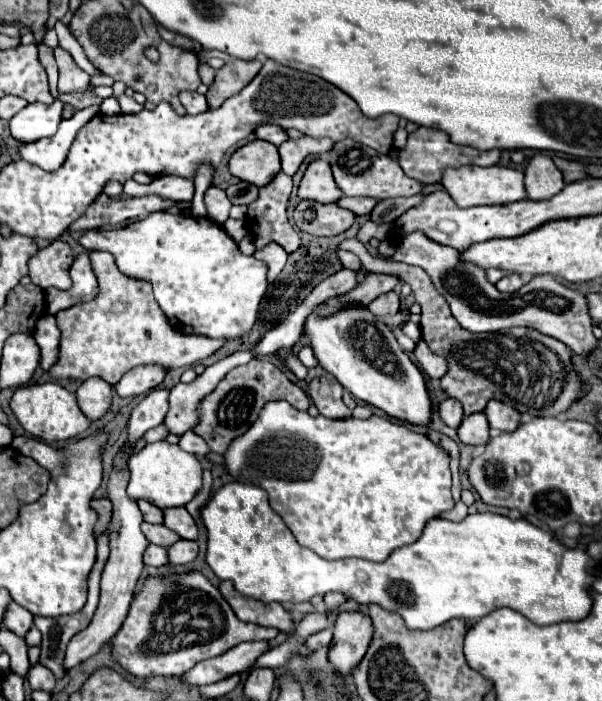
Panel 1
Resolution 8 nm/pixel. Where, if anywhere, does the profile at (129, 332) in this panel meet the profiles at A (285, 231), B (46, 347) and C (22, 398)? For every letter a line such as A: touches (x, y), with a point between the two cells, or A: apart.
A: apart
B: touches (58, 346)
C: touches (55, 380)

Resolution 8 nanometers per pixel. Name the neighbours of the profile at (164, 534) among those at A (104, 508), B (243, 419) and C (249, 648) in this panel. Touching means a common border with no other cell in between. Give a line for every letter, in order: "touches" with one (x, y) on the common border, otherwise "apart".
A: apart
B: apart
C: apart

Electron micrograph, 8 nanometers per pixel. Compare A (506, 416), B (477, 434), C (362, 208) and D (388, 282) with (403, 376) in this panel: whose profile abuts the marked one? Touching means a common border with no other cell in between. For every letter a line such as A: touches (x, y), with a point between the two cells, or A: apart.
A: apart
B: apart
C: apart
D: touches (357, 306)

